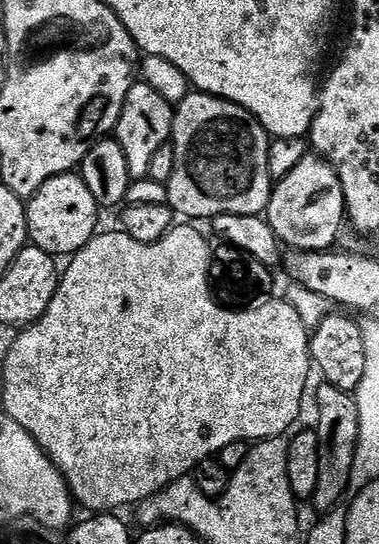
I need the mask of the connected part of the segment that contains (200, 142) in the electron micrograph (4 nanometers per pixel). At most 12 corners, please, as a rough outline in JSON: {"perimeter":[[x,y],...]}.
{"perimeter":[[209,93],[174,112],[166,198],[186,221],[262,215],[271,136]]}

